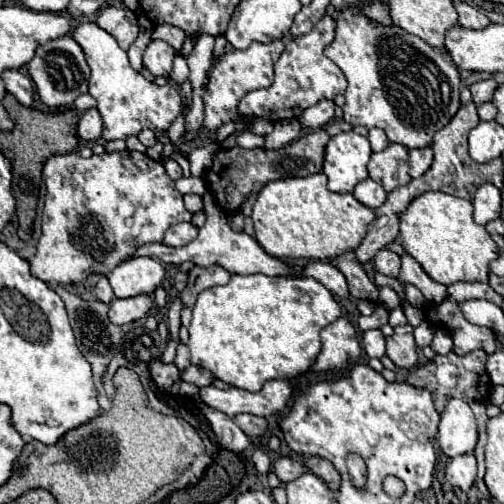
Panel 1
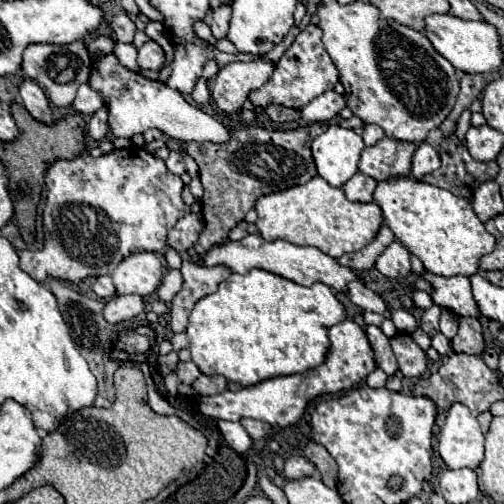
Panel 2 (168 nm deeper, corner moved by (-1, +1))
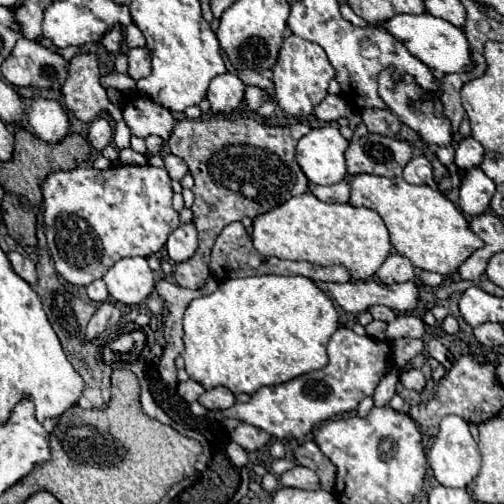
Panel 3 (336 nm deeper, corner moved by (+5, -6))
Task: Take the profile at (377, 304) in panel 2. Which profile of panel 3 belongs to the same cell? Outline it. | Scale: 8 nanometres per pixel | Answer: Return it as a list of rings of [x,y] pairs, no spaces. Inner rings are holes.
[[[371,306],[369,308],[369,314],[375,318],[375,320],[383,320],[383,322],[391,322],[391,320],[395,320],[397,318],[397,314],[391,310],[391,308],[387,308],[387,306]]]

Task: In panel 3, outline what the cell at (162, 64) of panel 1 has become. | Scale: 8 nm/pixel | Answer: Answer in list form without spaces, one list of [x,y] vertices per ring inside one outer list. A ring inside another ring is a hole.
[[[133,48],[127,52],[127,56],[129,56],[129,76],[133,80],[139,80],[151,74],[151,58],[143,48]]]

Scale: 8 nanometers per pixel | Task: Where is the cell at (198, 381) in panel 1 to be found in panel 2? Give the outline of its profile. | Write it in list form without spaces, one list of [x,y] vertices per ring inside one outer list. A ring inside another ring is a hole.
[[[201,375],[195,383],[193,383],[193,389],[199,393],[199,395],[215,395],[215,393],[223,393],[227,389],[229,381],[221,375],[217,377],[209,377],[209,375]]]

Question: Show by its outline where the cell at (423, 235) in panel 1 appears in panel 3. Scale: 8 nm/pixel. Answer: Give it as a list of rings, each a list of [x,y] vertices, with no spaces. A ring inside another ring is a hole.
[[[373,174],[347,176],[347,180],[353,188],[349,204],[375,210],[389,230],[393,248],[409,258],[415,268],[453,276],[473,252],[483,248],[483,240],[473,234],[461,210],[441,192],[429,186],[407,184],[403,178],[383,178]]]

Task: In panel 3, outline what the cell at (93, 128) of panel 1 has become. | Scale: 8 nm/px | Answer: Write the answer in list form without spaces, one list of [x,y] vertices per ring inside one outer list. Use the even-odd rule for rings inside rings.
[[[97,118],[89,124],[89,144],[95,148],[95,150],[103,150],[109,142],[111,142],[111,136],[113,136],[113,126],[107,118]]]

